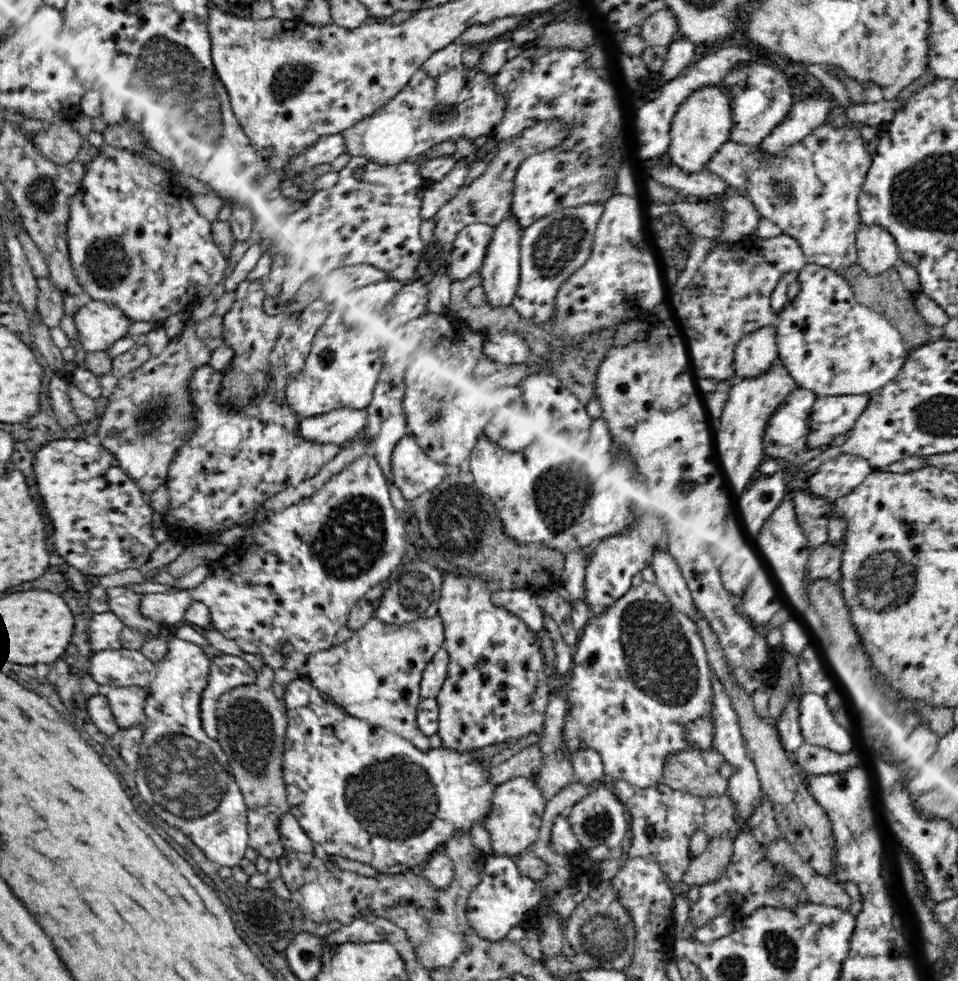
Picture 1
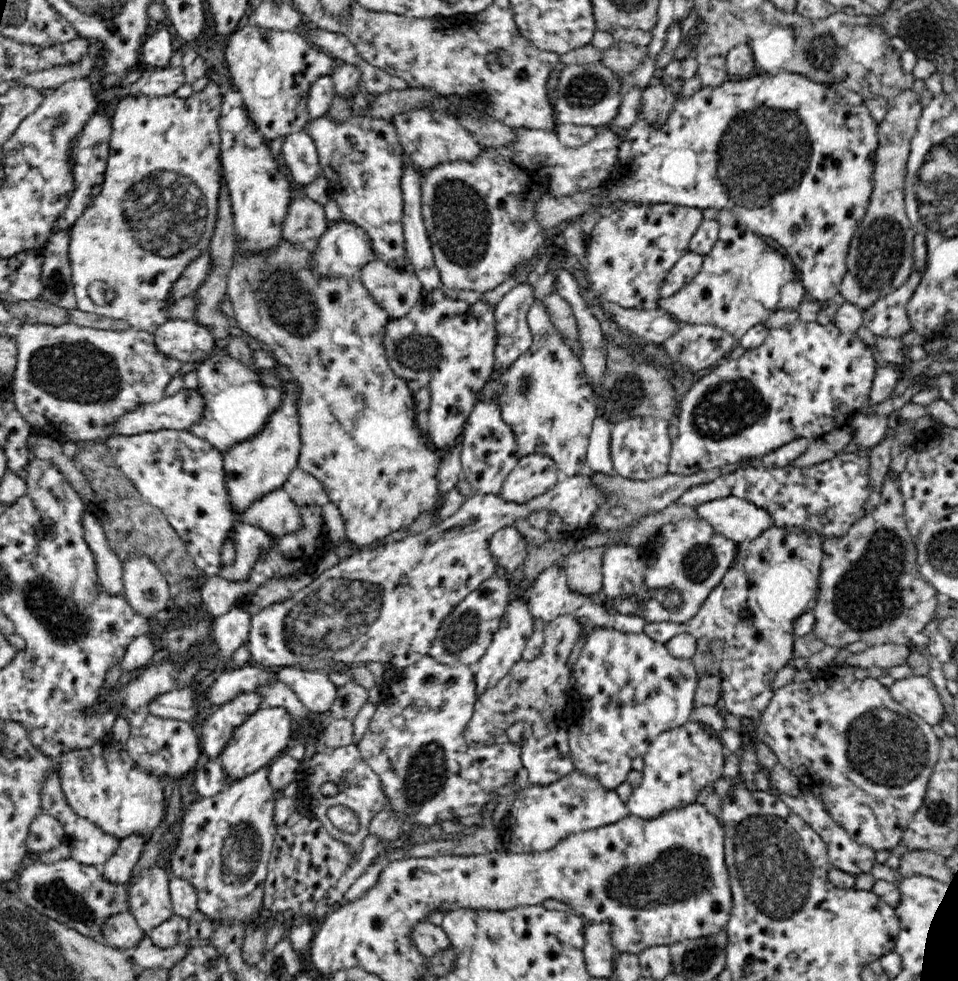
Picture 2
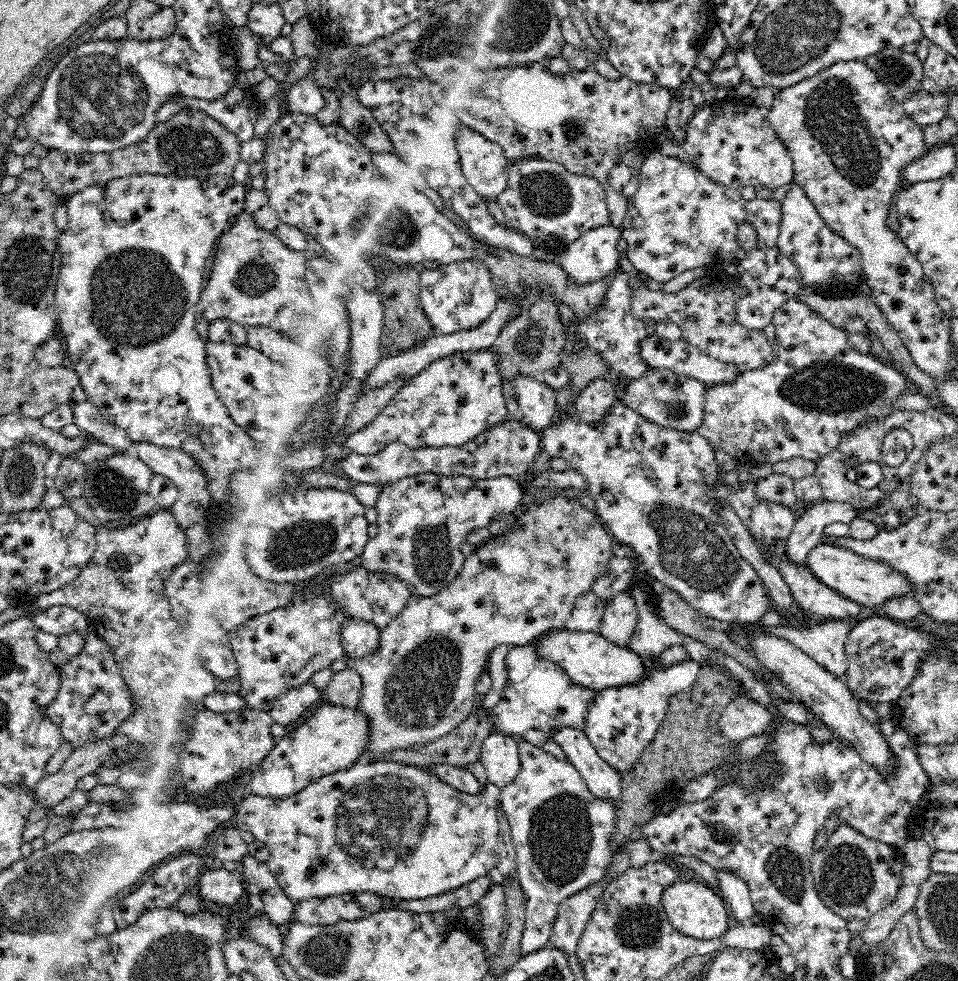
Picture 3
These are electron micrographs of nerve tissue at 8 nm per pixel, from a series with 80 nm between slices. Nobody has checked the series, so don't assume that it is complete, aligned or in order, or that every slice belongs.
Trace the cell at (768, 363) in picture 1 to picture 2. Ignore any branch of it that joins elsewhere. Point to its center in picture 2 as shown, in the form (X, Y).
(276, 515)

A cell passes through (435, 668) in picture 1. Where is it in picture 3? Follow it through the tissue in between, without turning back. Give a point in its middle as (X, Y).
(279, 348)

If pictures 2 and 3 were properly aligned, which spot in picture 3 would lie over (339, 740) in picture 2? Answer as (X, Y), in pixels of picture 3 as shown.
(814, 484)

